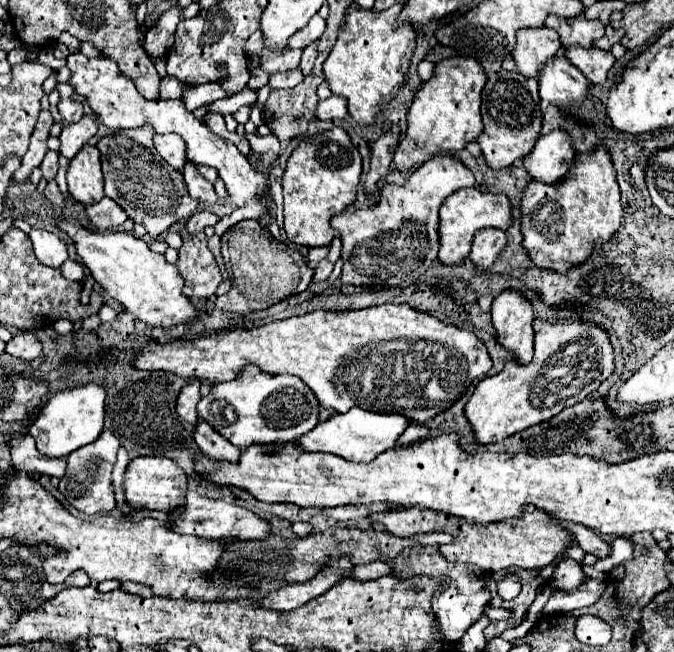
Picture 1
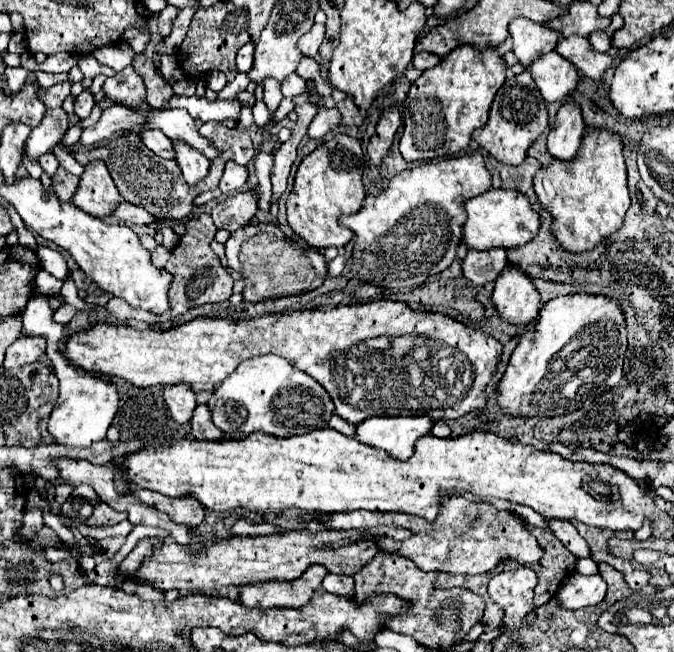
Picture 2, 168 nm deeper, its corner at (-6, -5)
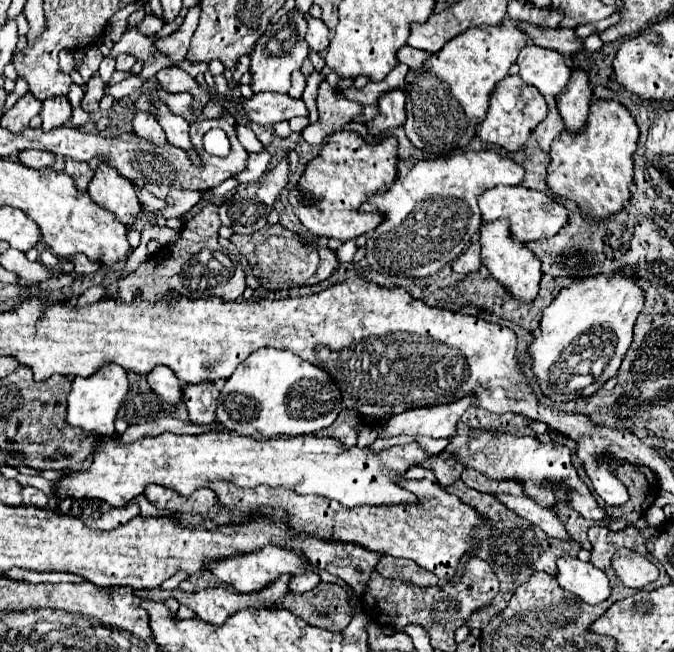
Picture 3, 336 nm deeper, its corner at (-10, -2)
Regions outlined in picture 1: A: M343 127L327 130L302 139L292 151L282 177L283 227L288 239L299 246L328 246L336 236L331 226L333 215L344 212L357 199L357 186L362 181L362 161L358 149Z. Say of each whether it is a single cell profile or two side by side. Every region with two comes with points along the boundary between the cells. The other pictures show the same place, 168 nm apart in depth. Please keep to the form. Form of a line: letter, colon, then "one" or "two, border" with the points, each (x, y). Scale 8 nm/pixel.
A: one

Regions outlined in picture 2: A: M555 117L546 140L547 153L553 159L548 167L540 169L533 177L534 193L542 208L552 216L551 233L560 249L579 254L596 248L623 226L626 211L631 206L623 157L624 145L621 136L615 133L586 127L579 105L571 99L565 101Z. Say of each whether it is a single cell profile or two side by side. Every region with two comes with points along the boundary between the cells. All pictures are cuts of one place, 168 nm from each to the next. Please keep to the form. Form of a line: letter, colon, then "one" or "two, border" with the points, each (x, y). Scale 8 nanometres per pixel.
A: two, border (587, 127), (581, 137), (579, 148), (572, 159), (569, 161), (553, 159)

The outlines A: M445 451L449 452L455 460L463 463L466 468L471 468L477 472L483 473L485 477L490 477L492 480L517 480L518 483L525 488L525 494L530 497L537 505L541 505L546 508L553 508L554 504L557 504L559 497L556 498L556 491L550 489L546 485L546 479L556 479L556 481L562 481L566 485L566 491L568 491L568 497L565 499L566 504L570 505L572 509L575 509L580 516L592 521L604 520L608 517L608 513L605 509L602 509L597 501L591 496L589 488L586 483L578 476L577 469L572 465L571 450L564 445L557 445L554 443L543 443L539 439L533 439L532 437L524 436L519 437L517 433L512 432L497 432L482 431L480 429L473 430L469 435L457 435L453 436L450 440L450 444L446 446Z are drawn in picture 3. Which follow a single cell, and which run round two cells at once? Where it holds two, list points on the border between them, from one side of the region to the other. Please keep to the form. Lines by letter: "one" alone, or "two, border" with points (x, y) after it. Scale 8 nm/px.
A: one

